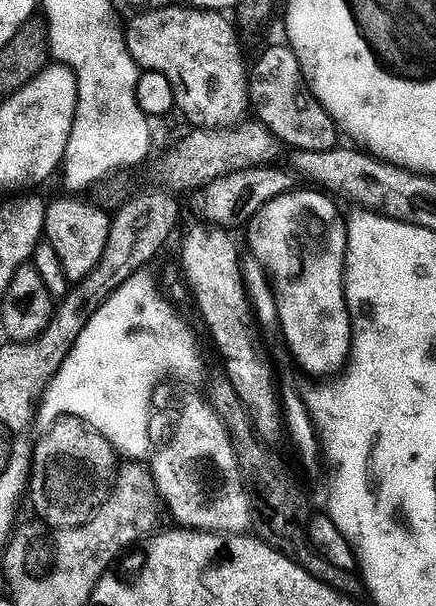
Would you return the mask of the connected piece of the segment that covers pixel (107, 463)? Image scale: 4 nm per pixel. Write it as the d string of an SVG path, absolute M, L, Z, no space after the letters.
M63 416L48 424L49 432L36 440L33 449L33 465L29 472L27 484L27 499L33 502L33 511L49 527L58 527L57 531L64 533L70 524L84 525L89 518L109 499L109 493L119 470L119 452L107 437L97 432L83 420L73 416Z

